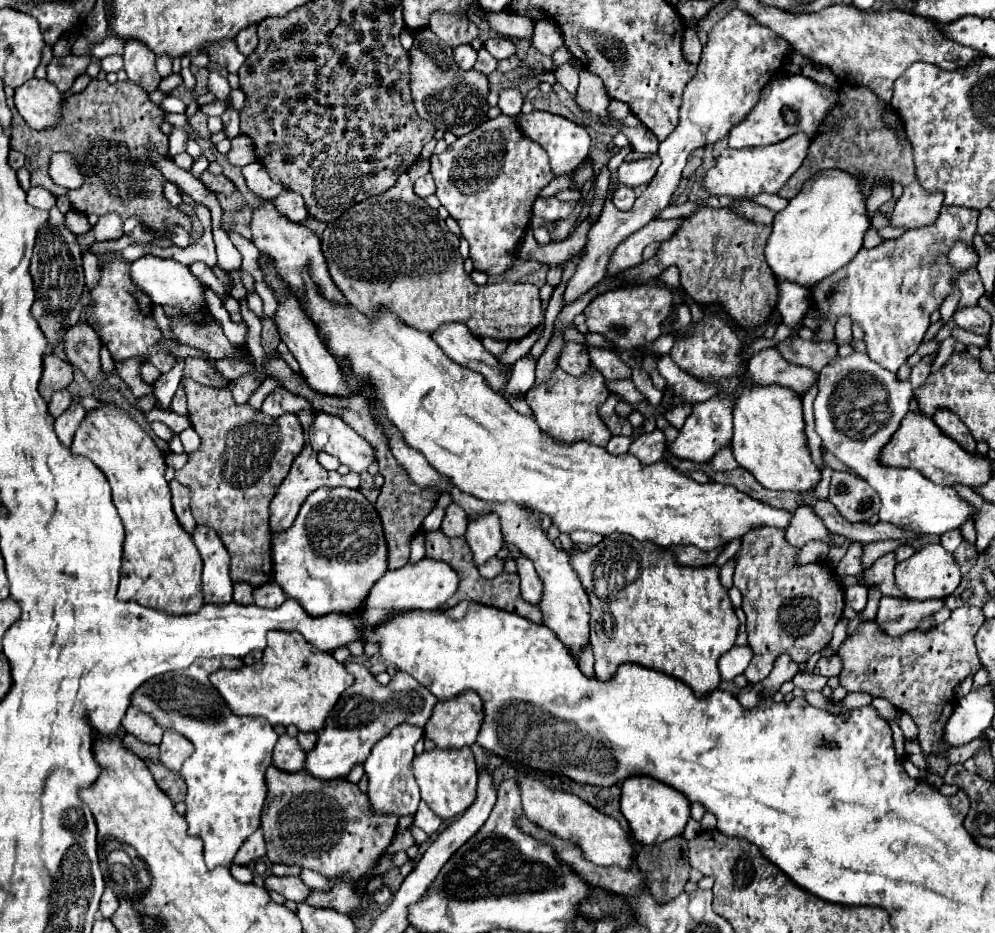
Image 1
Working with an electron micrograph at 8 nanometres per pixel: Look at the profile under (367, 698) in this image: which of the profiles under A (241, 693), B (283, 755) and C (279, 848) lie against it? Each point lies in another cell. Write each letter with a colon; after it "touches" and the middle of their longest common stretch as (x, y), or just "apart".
A: touches (338, 697)
B: touches (304, 760)
C: touches (321, 778)

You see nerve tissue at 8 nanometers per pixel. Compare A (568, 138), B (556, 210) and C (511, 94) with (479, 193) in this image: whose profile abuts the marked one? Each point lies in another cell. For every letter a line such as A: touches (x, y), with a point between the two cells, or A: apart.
A: touches (537, 143)
B: touches (532, 205)
C: touches (508, 115)

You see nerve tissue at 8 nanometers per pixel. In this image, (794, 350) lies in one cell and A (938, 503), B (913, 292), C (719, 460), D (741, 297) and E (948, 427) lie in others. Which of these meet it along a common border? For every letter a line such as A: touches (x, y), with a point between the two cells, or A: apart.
A: touches (827, 363)
B: touches (823, 340)
C: apart
D: apart
E: apart

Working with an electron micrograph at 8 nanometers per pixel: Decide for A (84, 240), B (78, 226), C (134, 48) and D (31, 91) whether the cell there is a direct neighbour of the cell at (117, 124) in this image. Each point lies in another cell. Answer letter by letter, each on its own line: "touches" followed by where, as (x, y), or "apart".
A: touches (115, 213)
B: touches (79, 211)
C: touches (138, 85)
D: touches (34, 127)

